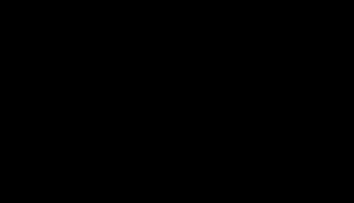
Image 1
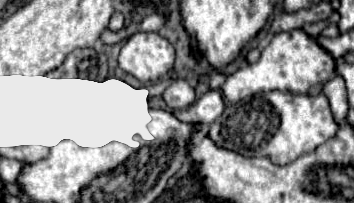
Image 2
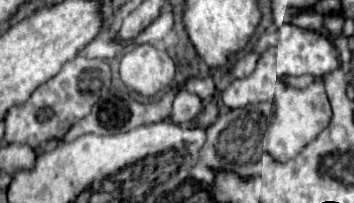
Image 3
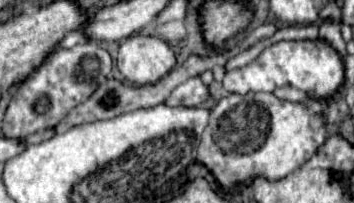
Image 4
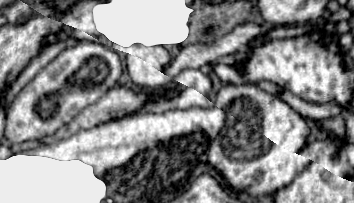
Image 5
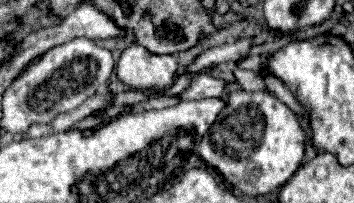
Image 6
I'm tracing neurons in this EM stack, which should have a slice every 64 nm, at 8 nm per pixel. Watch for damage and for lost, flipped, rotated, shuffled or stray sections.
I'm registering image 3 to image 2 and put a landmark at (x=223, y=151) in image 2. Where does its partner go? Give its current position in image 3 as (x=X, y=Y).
(x=222, y=164)

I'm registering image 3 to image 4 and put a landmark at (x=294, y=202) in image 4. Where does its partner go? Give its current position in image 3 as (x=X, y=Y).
(x=294, y=190)

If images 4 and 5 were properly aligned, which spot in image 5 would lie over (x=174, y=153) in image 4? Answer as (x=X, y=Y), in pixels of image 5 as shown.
(x=183, y=158)

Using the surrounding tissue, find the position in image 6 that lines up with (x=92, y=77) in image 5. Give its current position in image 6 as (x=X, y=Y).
(x=84, y=75)

